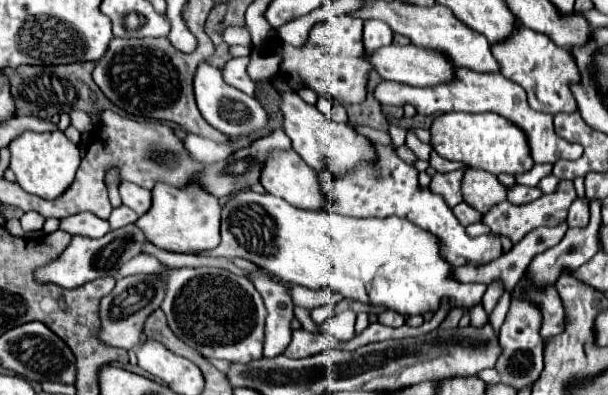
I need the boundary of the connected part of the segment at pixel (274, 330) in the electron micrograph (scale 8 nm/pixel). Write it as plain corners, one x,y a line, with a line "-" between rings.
234,258
234,264
244,268
244,270
250,270
254,274
252,282
254,282
256,290
262,294
266,310
268,310
266,338
264,338
264,352
262,354
276,358
288,348
290,336
292,336
290,320
294,318
294,312
292,312
294,304
290,298
290,290
284,288
282,284
266,278
266,276
260,276
256,272
256,266
250,260

